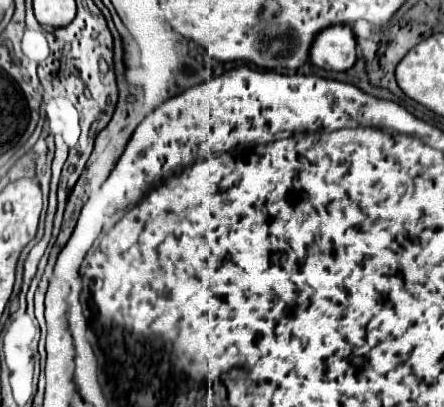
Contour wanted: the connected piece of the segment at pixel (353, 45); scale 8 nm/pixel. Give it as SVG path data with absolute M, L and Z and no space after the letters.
M329 26L321 30L313 40L309 60L325 70L349 70L357 60L357 40L351 26Z

